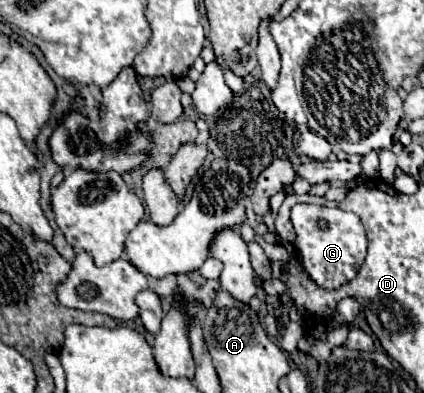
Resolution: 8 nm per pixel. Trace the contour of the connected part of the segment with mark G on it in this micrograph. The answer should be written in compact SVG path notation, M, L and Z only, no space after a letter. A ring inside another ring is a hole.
M294 204L290 214L294 232L296 232L296 248L302 258L302 266L308 276L316 282L316 286L326 290L336 290L348 284L362 266L366 258L366 232L360 218L354 212L346 212L340 208L326 208L316 204ZM326 218L330 228L320 230L318 220Z

